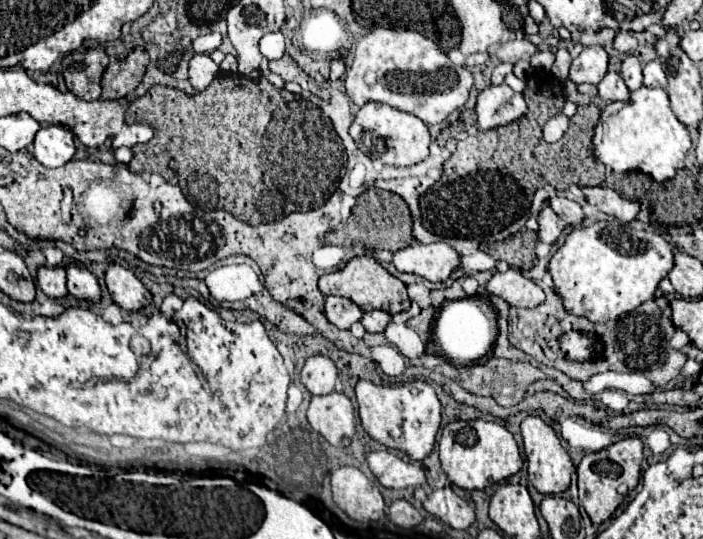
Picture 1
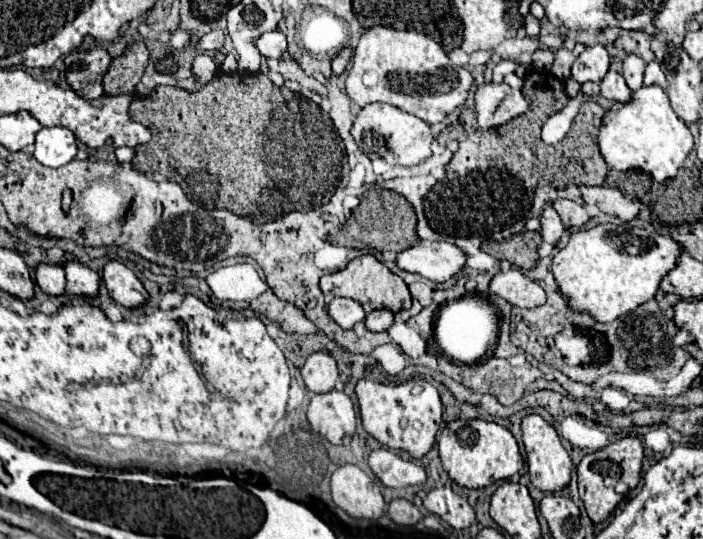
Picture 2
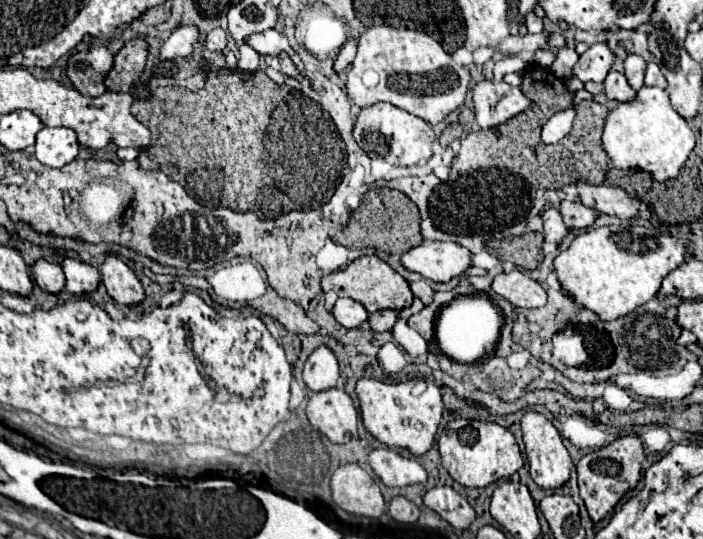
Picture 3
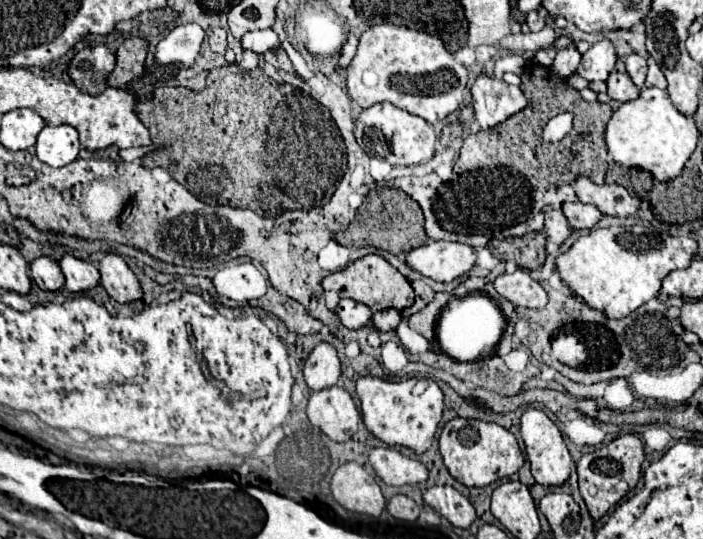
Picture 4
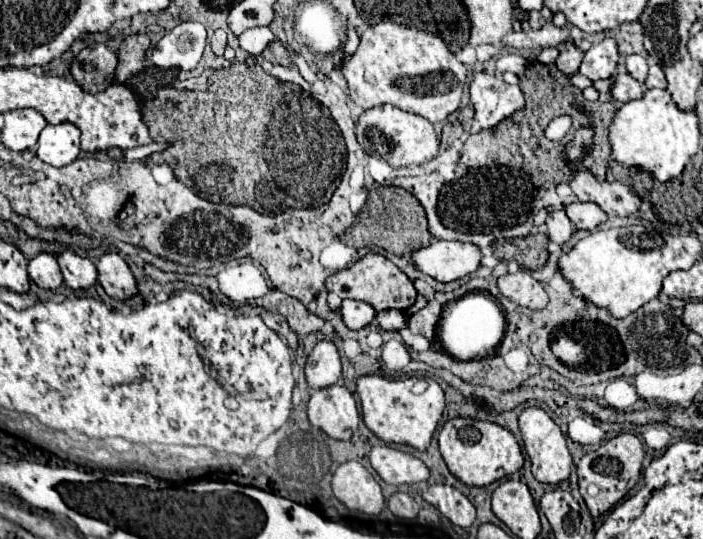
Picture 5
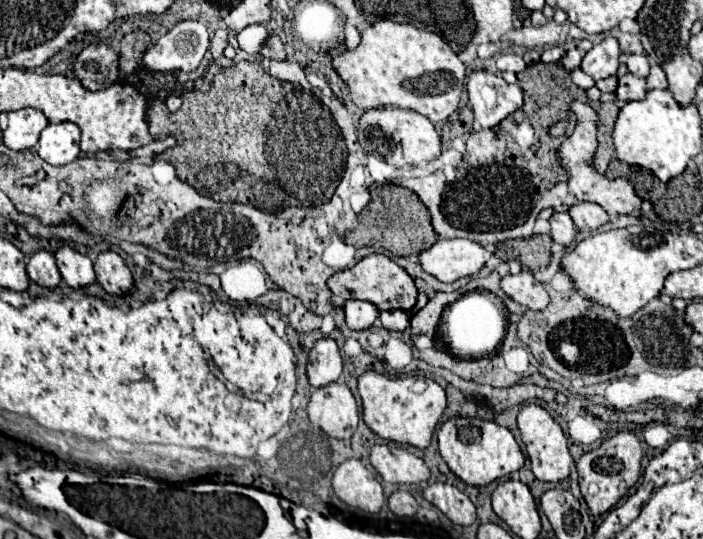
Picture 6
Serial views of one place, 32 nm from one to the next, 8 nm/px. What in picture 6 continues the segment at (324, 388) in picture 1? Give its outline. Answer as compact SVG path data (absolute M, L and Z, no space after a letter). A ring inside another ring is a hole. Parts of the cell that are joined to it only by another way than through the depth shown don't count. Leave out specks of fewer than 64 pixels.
M332 338L318 340L308 358L308 380L314 388L336 382L342 374L342 356Z

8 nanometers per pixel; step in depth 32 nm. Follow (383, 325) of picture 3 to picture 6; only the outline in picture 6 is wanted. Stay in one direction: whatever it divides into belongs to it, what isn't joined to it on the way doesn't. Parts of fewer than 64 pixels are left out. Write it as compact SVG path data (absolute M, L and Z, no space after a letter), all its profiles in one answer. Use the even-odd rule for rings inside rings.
M380 312L380 322L388 330L408 330L410 328L410 316L406 312Z

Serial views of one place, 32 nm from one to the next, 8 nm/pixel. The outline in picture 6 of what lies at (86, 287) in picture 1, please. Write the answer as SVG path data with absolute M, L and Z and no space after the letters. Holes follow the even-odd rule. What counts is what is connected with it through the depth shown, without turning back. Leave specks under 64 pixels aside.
M68 244L56 248L54 258L56 258L56 266L68 286L84 288L96 280L96 274L92 270L92 260L86 254L80 254L78 250L70 248Z

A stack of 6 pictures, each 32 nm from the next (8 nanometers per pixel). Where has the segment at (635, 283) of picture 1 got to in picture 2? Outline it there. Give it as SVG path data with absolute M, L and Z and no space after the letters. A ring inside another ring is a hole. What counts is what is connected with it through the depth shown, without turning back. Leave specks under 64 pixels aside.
M600 224L572 234L566 248L552 260L560 292L576 312L590 312L598 322L612 322L654 298L660 280L676 268L682 244L670 236L624 224Z

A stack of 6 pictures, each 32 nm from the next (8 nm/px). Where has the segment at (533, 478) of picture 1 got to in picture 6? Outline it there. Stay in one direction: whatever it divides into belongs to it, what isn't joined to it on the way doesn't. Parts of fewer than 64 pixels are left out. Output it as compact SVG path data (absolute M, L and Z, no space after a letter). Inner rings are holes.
M526 404L520 412L518 412L518 430L522 434L522 442L526 444L530 462L532 462L532 472L538 480L542 482L560 482L564 478L568 478L570 468L574 464L570 452L568 452L568 444L566 444L566 436L560 428L560 424L550 416L550 412L538 404Z

